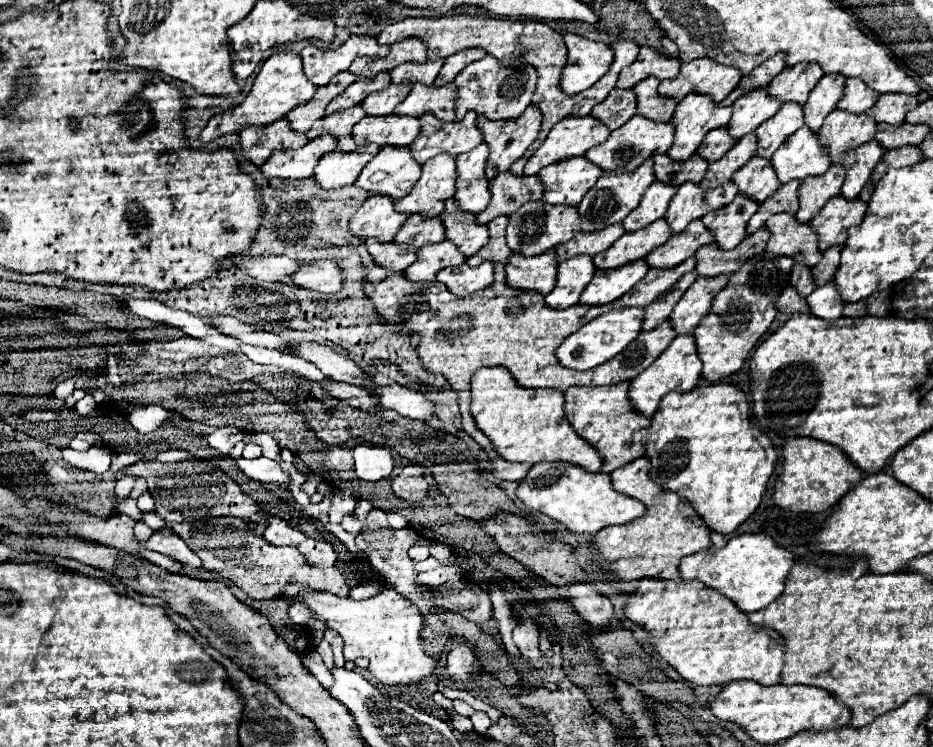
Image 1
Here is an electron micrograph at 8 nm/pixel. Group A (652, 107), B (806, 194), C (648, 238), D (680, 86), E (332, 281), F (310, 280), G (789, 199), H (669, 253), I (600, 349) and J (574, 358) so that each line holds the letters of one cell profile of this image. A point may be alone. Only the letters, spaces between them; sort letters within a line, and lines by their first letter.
A
B
C
D
E F
G
H
I J

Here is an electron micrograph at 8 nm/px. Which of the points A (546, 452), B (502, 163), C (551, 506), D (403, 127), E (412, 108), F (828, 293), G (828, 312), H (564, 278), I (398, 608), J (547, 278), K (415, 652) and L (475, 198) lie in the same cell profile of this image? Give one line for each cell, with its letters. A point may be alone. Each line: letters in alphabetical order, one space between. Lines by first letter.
A
B
C
D
E
F G
H
I K
J
L

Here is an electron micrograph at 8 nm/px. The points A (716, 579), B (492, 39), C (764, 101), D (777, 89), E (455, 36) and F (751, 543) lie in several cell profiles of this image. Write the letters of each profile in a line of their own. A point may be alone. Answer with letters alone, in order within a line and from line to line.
A F
B E
C
D

